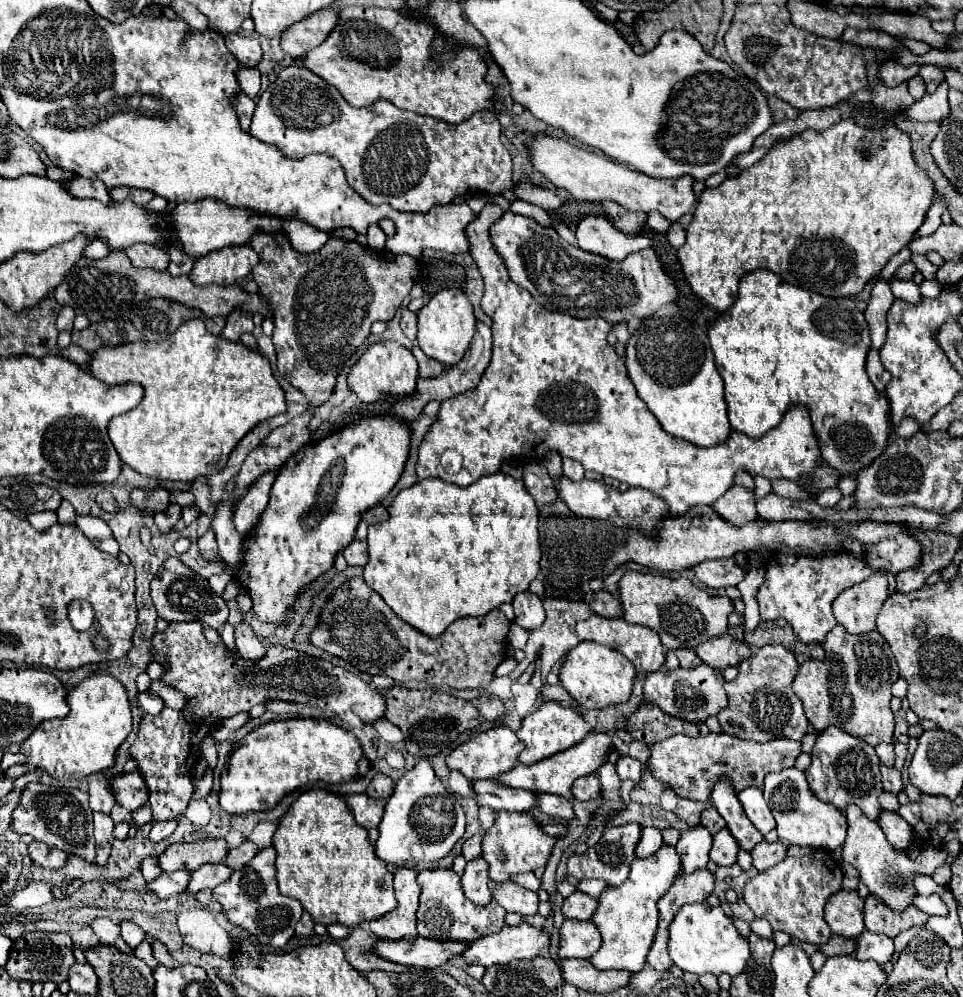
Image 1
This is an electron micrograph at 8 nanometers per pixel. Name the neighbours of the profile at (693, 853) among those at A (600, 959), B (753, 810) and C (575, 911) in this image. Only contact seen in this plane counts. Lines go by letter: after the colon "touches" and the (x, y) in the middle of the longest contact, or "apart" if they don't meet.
A: touches (680, 861)
B: apart
C: apart

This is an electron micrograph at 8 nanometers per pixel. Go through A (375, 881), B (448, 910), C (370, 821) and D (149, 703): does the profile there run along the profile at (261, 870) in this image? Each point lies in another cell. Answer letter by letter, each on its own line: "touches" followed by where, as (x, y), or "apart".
A: touches (277, 882)
B: apart
C: apart
D: apart

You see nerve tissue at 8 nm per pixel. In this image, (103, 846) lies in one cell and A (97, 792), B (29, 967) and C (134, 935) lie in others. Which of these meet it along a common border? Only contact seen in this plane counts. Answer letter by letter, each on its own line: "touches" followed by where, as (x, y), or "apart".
A: touches (103, 812)
B: apart
C: apart

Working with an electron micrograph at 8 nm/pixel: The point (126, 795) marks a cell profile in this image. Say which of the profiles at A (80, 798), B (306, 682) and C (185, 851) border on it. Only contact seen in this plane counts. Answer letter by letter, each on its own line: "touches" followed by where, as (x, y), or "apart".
A: apart
B: touches (146, 784)
C: apart

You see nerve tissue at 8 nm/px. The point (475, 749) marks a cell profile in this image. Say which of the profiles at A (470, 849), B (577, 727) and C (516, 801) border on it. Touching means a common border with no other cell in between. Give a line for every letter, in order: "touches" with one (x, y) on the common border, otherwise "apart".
A: apart
B: touches (523, 746)
C: touches (483, 779)

